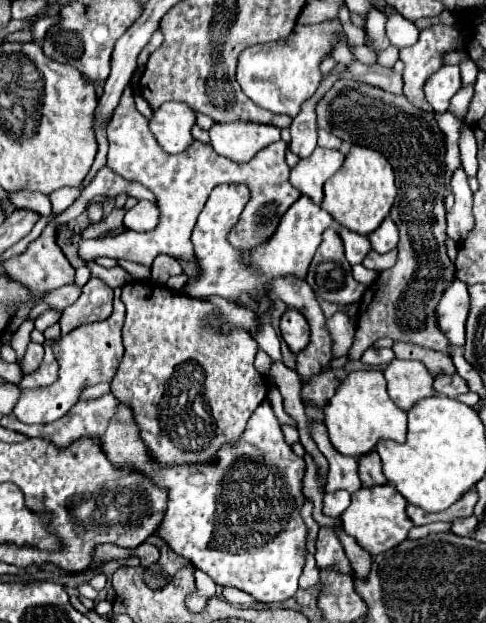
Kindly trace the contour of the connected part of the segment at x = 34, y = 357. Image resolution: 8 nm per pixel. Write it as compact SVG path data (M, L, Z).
M30 341L30 343L28 343L28 349L26 349L26 355L24 355L22 363L20 363L22 373L24 373L24 375L26 375L26 373L32 373L32 371L40 365L42 357L44 357L44 347L42 347L40 343Z

